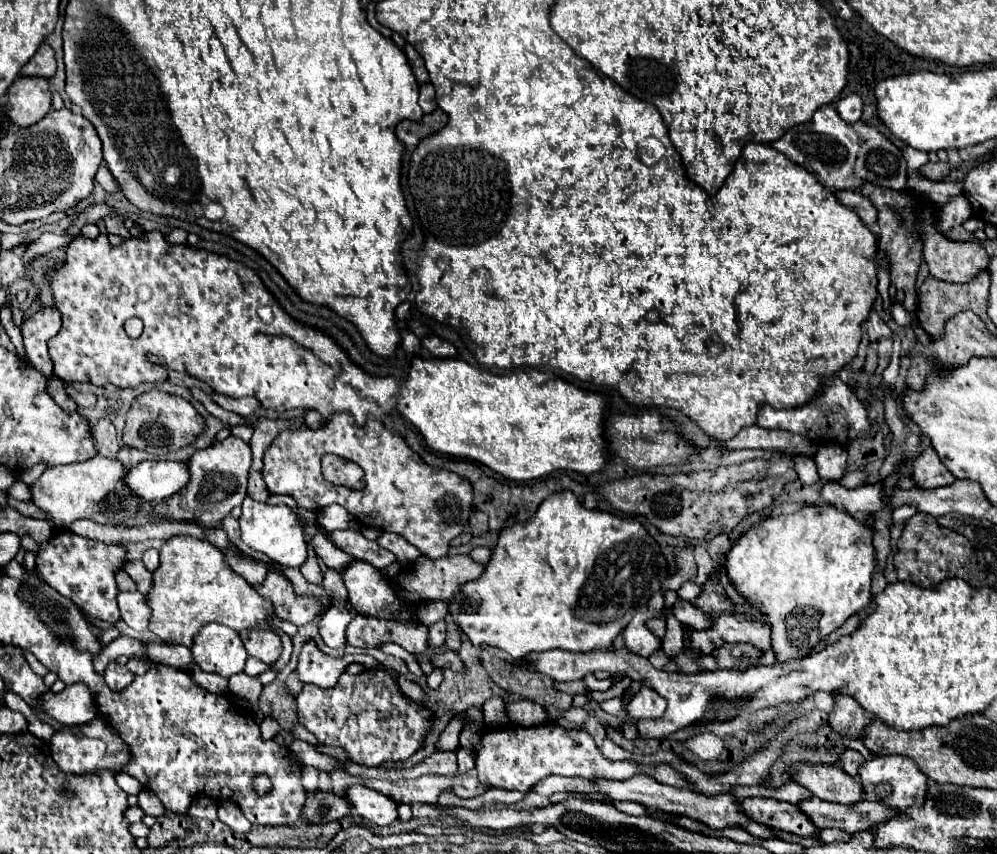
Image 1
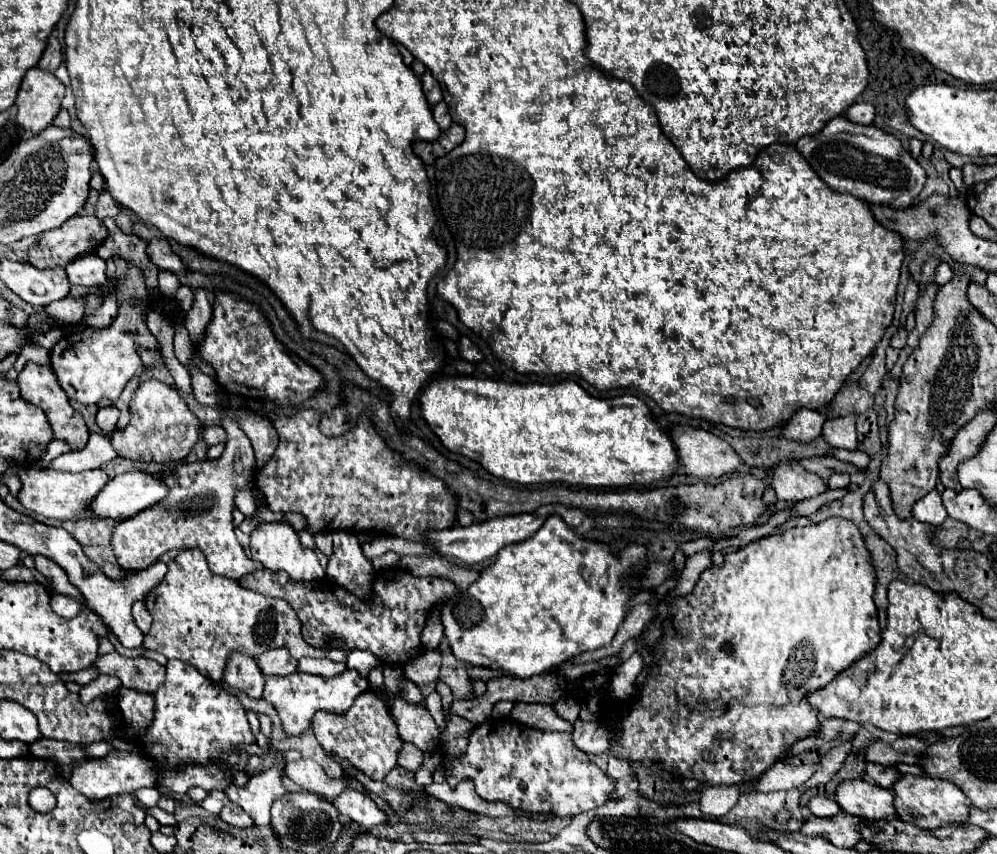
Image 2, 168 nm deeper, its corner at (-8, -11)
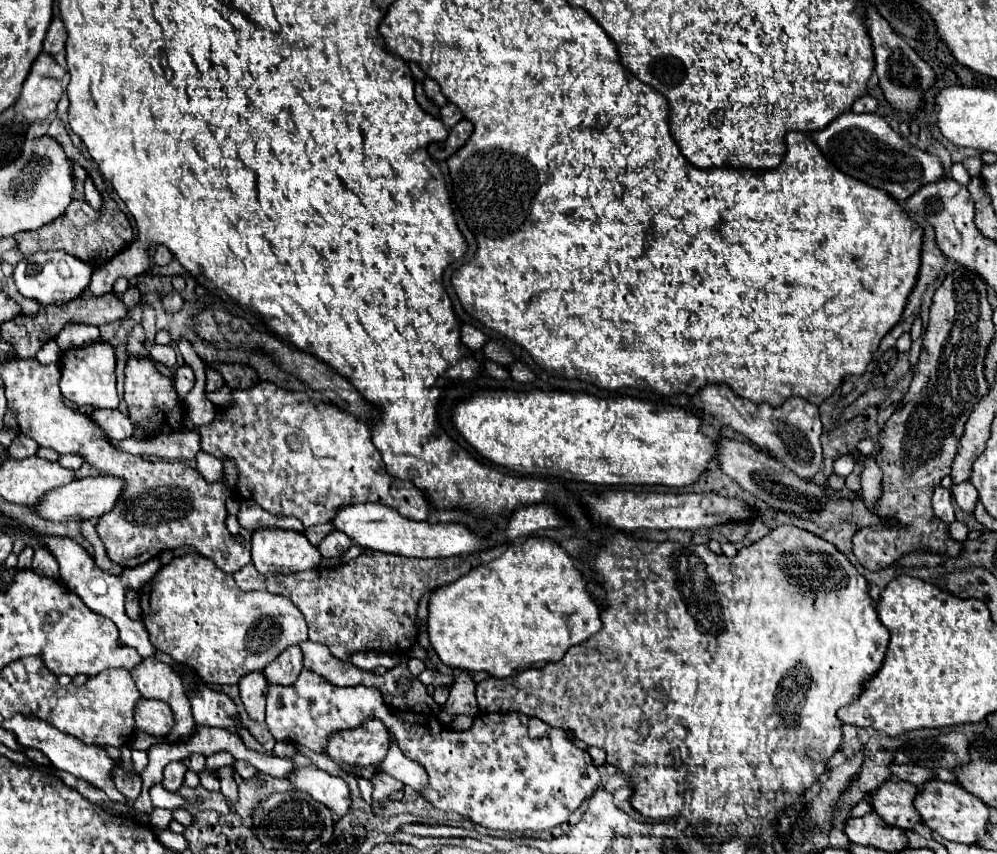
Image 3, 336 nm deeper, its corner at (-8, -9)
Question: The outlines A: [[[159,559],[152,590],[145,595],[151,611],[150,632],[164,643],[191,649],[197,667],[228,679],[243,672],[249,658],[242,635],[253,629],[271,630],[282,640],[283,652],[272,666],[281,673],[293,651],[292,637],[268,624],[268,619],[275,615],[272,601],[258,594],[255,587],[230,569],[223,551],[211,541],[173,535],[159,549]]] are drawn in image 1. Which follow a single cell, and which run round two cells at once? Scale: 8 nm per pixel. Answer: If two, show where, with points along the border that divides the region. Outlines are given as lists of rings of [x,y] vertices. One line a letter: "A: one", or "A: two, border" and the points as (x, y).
A: two, border (242, 634), (227, 625), (210, 622), (205, 624), (195, 635), (190, 646), (191, 648)

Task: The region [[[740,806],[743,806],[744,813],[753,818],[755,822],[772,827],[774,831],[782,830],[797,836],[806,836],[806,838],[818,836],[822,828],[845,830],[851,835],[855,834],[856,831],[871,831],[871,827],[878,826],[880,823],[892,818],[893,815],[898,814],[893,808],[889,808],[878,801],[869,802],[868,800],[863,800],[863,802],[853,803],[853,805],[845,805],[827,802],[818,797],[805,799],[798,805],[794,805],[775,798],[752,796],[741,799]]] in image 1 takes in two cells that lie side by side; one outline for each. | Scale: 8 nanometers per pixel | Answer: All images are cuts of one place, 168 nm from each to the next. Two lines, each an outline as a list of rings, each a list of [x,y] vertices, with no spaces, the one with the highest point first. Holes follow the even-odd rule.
[[[747,797],[740,800],[744,813],[753,821],[772,827],[774,831],[782,830],[797,836],[814,838],[820,829],[801,813],[799,806],[775,798]]]
[[[813,797],[805,799],[797,806],[820,830],[835,828],[845,830],[851,835],[856,831],[871,831],[871,827],[878,826],[898,814],[882,802],[868,800],[845,805]]]

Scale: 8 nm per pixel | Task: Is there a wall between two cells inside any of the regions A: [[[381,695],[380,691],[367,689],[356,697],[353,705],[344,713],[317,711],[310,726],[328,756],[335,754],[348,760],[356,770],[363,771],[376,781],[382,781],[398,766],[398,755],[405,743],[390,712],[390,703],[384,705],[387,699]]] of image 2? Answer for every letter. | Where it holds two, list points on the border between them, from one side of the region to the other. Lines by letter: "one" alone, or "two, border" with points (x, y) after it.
A: one

